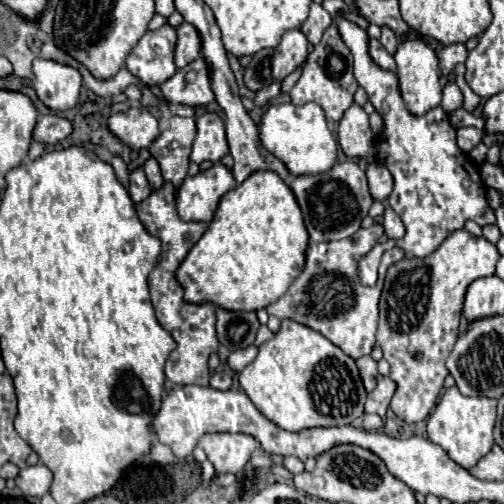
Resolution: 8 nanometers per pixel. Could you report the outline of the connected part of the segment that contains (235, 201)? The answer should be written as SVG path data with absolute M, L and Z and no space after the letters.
M253 172L245 182L241 182L221 198L209 228L179 266L177 280L185 288L185 302L213 302L225 310L265 308L281 298L291 282L301 274L301 268L305 266L307 244L307 228L293 190L277 176L277 172Z

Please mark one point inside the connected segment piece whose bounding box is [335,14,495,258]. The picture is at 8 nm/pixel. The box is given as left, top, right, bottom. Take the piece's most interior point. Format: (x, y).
(437, 189)

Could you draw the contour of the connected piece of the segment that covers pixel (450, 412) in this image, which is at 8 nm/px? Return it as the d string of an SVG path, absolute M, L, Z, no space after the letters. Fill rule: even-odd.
M457 386L447 388L435 410L427 420L427 436L433 444L441 446L457 464L471 470L495 444L493 442L493 424L495 424L497 400L493 398L467 398Z

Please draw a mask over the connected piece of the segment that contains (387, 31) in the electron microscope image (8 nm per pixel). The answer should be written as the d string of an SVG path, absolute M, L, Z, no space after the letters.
M381 28L381 38L379 40L381 40L381 44L385 46L385 50L389 54L395 54L395 50L399 46L399 40L397 40L397 36L395 36L395 32L391 28Z

